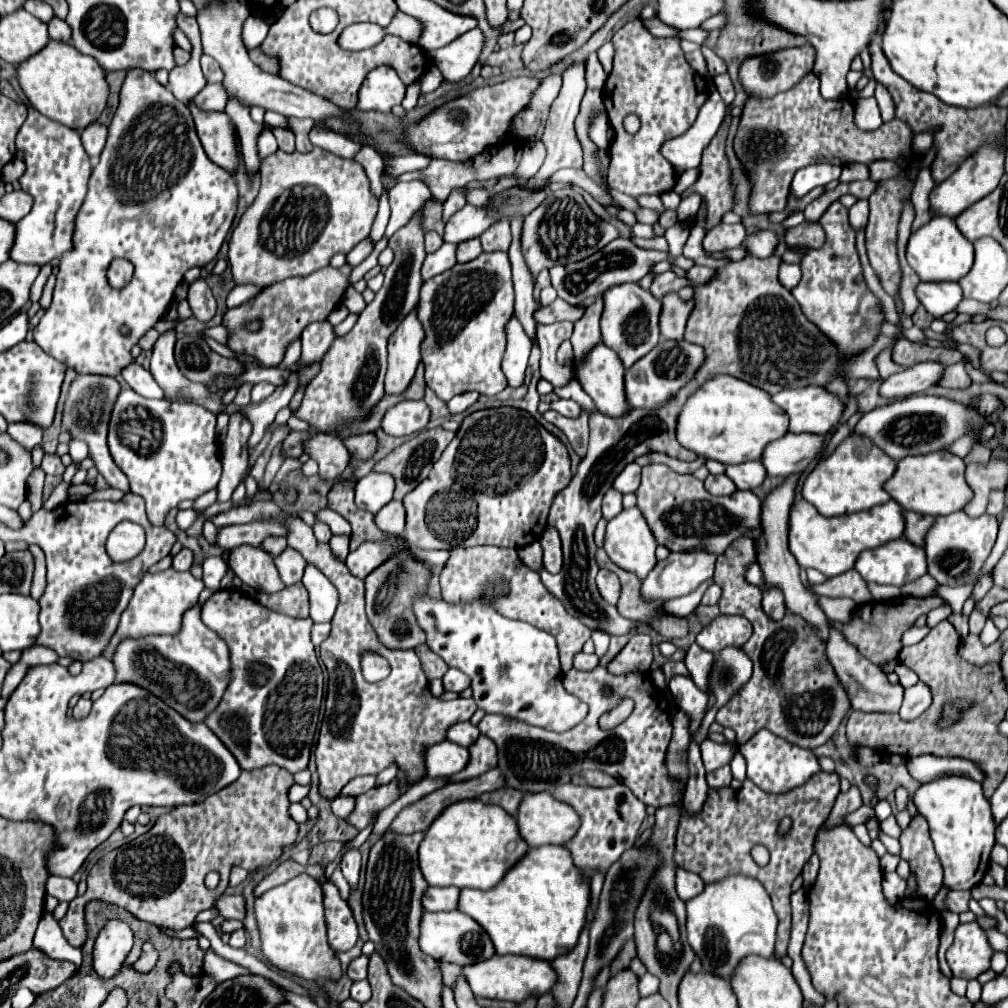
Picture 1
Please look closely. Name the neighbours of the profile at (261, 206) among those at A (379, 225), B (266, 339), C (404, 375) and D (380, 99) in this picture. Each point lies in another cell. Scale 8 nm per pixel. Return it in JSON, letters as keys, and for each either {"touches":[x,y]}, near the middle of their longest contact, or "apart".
{"A":{"touches":[375,217]},"B":{"touches":[295,276]},"C":"apart","D":"apart"}

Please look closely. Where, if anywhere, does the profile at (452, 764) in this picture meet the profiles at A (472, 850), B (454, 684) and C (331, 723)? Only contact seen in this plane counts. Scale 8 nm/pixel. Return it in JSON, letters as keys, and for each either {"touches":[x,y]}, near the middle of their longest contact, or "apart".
{"A":"apart","B":"apart","C":{"touches":[424,751]}}

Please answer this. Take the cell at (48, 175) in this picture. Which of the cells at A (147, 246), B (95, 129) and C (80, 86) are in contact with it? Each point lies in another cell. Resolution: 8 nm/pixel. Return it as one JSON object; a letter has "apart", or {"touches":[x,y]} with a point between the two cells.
{"A":{"touches":[76,216]},"B":{"touches":[85,150]},"C":{"touches":[53,120]}}

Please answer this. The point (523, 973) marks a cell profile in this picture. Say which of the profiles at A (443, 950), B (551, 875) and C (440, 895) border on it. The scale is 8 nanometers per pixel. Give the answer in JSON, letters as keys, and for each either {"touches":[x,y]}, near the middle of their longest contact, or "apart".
{"A":{"touches":[479,962]},"B":{"touches":[524,954]},"C":"apart"}

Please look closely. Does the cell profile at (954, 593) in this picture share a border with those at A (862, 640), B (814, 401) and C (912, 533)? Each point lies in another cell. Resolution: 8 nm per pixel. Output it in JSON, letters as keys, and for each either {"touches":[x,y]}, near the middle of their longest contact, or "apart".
{"A":{"touches":[942,598]},"B":"apart","C":"apart"}

